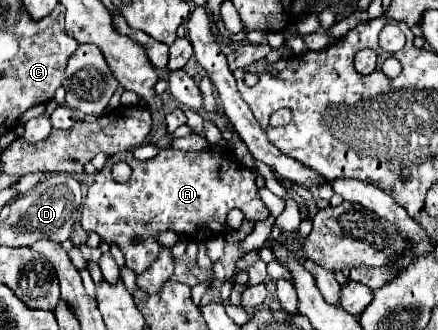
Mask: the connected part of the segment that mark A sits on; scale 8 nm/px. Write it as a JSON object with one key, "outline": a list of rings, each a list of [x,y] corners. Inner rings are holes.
{"outline":[[[166,148],[146,162],[132,158],[132,152],[120,152],[108,158],[88,188],[80,222],[86,232],[96,232],[104,242],[118,244],[126,256],[126,266],[140,274],[158,256],[158,232],[172,230],[190,240],[204,240],[224,230],[226,214],[232,208],[240,208],[244,216],[254,222],[268,218],[268,210],[258,196],[254,172],[240,166],[230,152],[216,154],[212,150],[184,152]],[[120,160],[132,168],[126,184],[118,184],[112,178],[112,164]]]}

